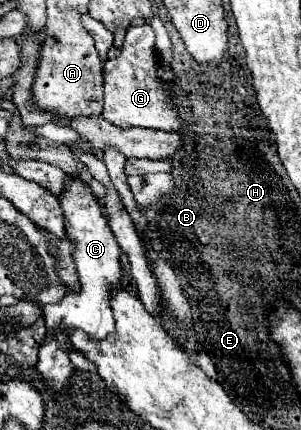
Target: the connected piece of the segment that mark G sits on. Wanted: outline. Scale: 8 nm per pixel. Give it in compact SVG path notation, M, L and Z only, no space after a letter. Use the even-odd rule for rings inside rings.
M144 23L140 27L130 27L120 55L104 63L104 117L120 129L148 127L178 131L184 125L180 119L180 111L174 105L174 91L170 83L158 77L158 57L154 45L156 35L150 25Z

